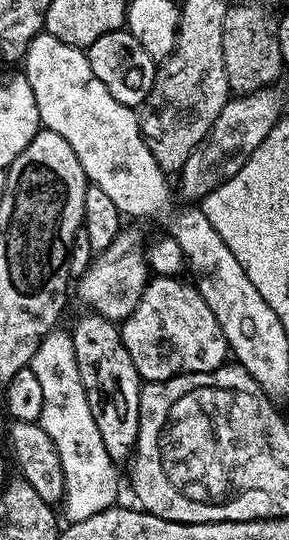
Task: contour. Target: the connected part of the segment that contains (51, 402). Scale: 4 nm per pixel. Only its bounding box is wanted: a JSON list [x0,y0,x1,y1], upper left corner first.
[31,327,120,522]

